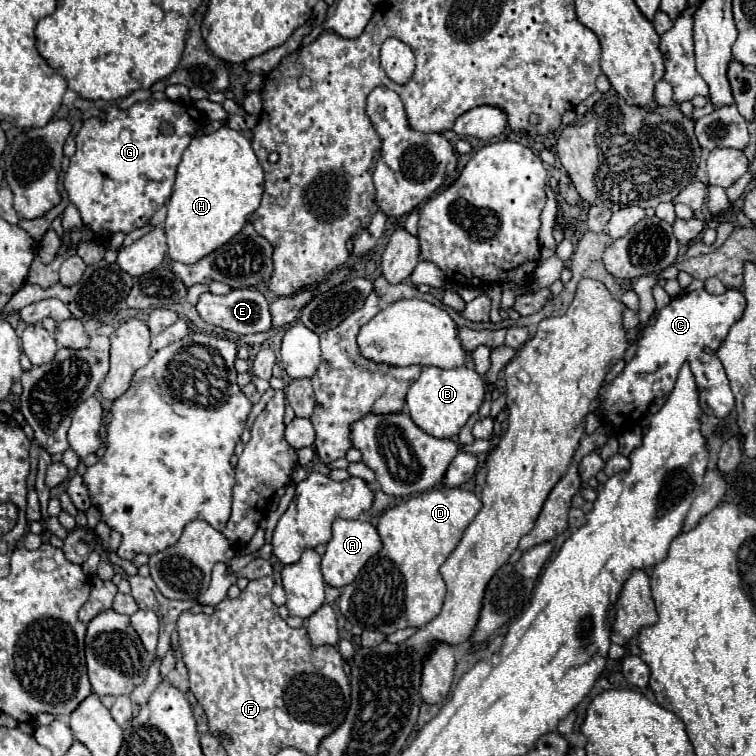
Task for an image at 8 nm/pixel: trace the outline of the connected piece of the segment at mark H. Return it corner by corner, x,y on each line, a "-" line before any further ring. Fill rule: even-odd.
222,126
212,134
196,136
182,156
182,162
176,172
174,192
168,202
168,218
164,222
164,232
168,238
168,256
174,262
196,264
198,260
202,260
204,256
226,244
232,236
236,236
244,228
250,214
260,206
262,194
264,194
264,170
258,164
248,138
244,138
240,132
228,126

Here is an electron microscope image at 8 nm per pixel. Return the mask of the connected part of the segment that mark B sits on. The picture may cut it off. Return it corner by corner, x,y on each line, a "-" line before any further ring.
426,366
422,368
420,378
410,386
406,394
406,408
414,424
422,428
426,434
434,438
454,438
458,436
460,428
468,422
468,418
478,412
484,400
484,392
486,388
482,376
478,376
474,368
460,366
452,370
442,370

